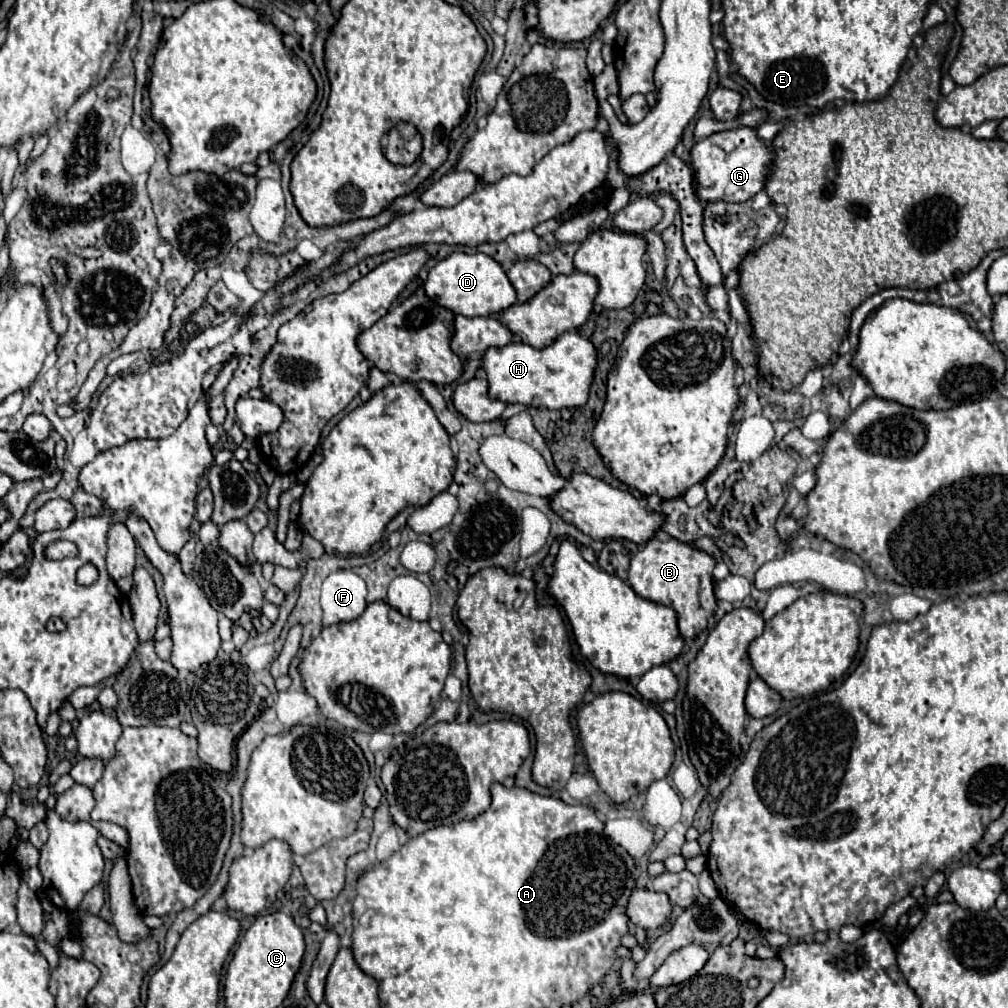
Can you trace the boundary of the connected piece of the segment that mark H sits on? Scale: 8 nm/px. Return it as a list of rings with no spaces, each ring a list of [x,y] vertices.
[[[577,331],[563,333],[553,345],[533,349],[525,343],[509,343],[501,349],[487,349],[483,355],[483,369],[489,379],[489,397],[505,403],[523,403],[529,407],[571,409],[583,407],[595,377],[597,349]]]

